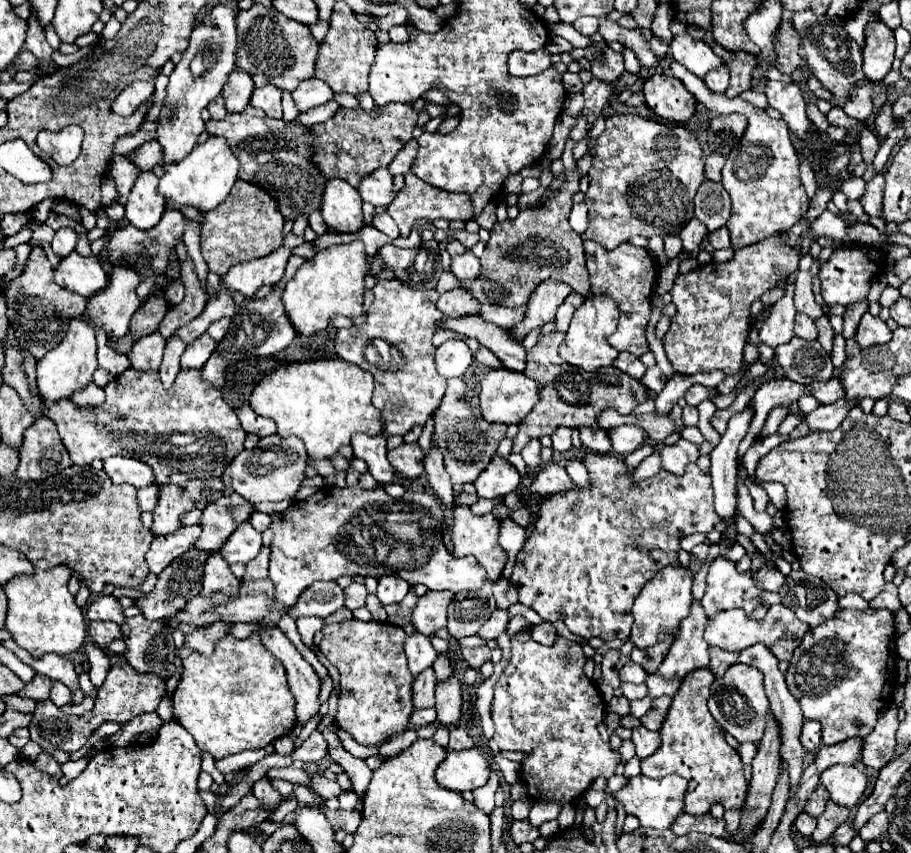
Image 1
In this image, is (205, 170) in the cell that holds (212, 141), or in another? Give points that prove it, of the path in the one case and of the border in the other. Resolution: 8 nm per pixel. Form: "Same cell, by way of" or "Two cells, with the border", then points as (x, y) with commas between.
Same cell, by way of (202, 156)

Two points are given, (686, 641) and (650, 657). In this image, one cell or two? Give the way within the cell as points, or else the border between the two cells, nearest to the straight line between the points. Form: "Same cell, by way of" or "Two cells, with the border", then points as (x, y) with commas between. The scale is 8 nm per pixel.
Two cells, with the border (648, 675), (654, 674), (660, 668), (660, 665), (663, 663), (664, 657), (669, 653), (669, 650), (671, 649), (673, 642), (676, 640), (675, 634)

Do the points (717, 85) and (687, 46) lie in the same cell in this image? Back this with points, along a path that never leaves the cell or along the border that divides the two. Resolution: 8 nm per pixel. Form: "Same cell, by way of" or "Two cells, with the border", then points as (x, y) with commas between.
Two cells, with the border (703, 79), (710, 71), (713, 71), (713, 68), (720, 68), (722, 67), (722, 65), (724, 65)

